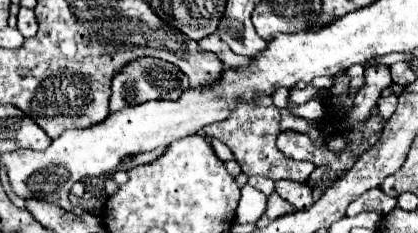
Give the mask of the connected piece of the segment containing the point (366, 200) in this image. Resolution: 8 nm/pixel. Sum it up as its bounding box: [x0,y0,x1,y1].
[347,188,397,216]

